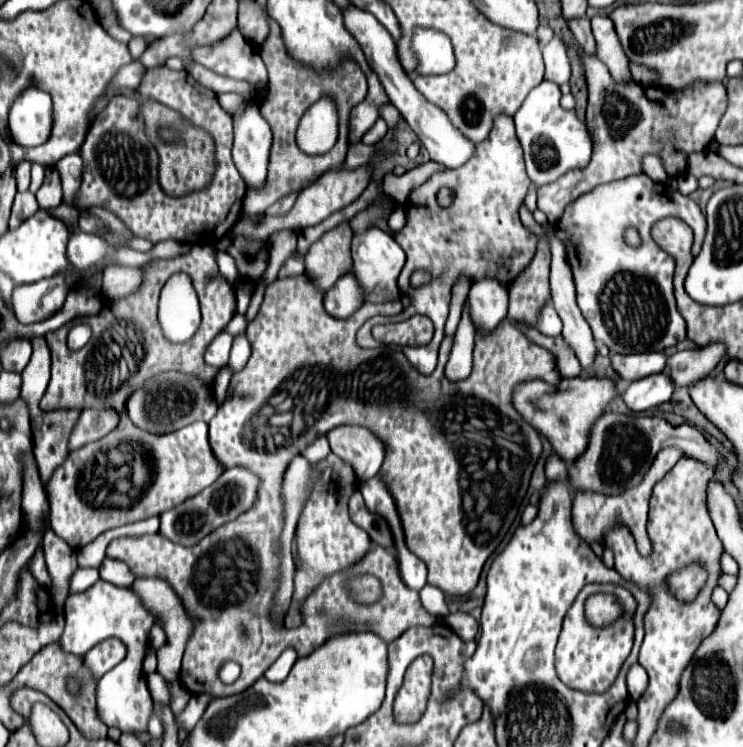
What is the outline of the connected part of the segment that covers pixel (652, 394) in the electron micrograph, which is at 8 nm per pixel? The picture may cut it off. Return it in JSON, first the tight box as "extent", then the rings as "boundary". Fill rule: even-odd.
{"extent":[621,373,673,411],"boundary":[[[655,373],[637,381],[631,381],[623,391],[621,399],[631,411],[647,411],[661,403],[667,403],[673,395],[673,383],[667,373]]]}

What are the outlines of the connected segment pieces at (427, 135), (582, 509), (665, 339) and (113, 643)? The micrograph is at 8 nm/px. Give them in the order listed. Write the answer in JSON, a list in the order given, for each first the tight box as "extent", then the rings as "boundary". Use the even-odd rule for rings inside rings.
[{"extent":[341,5,475,169],"boundary":[[[349,5],[341,13],[343,13],[343,23],[345,23],[347,31],[361,45],[361,49],[363,49],[369,65],[379,75],[379,79],[381,79],[381,83],[383,83],[383,87],[385,87],[391,103],[399,109],[399,113],[409,123],[409,127],[417,133],[419,141],[429,151],[431,161],[435,161],[435,163],[439,163],[439,165],[443,165],[447,169],[457,169],[457,167],[465,165],[465,161],[469,161],[469,157],[475,153],[475,145],[467,137],[463,137],[463,133],[459,129],[455,129],[451,125],[451,121],[445,117],[445,113],[439,107],[427,103],[425,97],[407,79],[403,67],[399,65],[399,59],[397,59],[395,41],[391,39],[391,35],[387,33],[387,29],[383,29],[383,25],[379,25],[379,21],[371,13],[367,13],[363,9],[357,9],[355,5]]]},{"extent":[573,449,683,556],"boundary":[[[663,449],[659,451],[659,455],[655,457],[651,469],[647,471],[645,479],[635,487],[635,489],[627,489],[627,493],[615,495],[615,497],[607,497],[601,493],[575,493],[573,495],[573,527],[575,533],[587,543],[595,543],[595,541],[603,541],[605,533],[613,529],[613,525],[625,525],[631,535],[635,539],[635,543],[639,553],[643,556],[650,555],[652,545],[647,537],[647,511],[649,511],[649,497],[653,491],[653,485],[683,457],[683,453],[679,453],[679,449]]]},{"extent":[555,173,707,353],"boundary":[[[643,173],[601,183],[593,191],[579,195],[565,207],[555,225],[573,273],[577,307],[589,323],[595,341],[605,343],[613,353],[663,351],[685,339],[685,321],[673,297],[675,259],[651,239],[651,227],[665,217],[681,217],[693,229],[693,255],[697,255],[707,229],[699,205]],[[627,227],[639,229],[643,237],[641,247],[629,247],[623,241]]]},{"extent":[85,637,127,679],"boundary":[[[113,637],[97,643],[87,655],[85,665],[91,669],[93,677],[99,679],[109,669],[113,669],[117,663],[121,663],[127,655],[127,647],[121,640]]]}]

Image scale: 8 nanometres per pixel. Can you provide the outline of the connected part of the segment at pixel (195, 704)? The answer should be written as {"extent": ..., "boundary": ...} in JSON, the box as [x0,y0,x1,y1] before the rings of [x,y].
{"extent":[177,693,211,731],"boundary":[[[207,693],[191,695],[191,699],[189,699],[189,703],[187,703],[187,707],[185,707],[185,711],[177,717],[177,725],[179,725],[179,727],[185,727],[187,731],[193,729],[195,723],[201,719],[201,715],[203,715],[205,705],[209,703],[209,699],[211,699],[211,695],[207,695]]]}

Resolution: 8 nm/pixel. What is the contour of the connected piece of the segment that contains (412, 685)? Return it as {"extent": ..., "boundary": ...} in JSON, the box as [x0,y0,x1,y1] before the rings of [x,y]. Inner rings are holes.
{"extent":[395,655,433,723],"boundary":[[[421,655],[413,661],[405,672],[405,689],[399,689],[395,697],[395,719],[399,723],[417,721],[427,707],[431,693],[431,677],[433,659],[429,655]]]}

